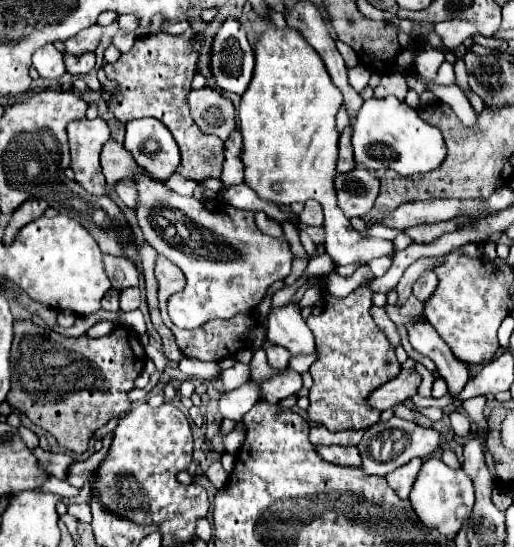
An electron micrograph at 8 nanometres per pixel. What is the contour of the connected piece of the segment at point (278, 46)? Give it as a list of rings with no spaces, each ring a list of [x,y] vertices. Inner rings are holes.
[[[289,29],[281,35],[259,35],[255,39],[255,71],[247,91],[241,95],[239,105],[239,129],[243,135],[243,165],[245,165],[245,183],[257,191],[257,195],[265,201],[277,205],[291,205],[295,201],[315,199],[323,205],[325,211],[325,233],[327,243],[325,251],[331,255],[335,265],[367,265],[371,259],[381,257],[393,251],[393,243],[385,239],[373,239],[373,243],[361,237],[349,223],[345,215],[337,209],[333,179],[335,179],[335,163],[337,163],[337,129],[335,115],[343,103],[343,95],[339,87],[329,79],[329,71],[325,71],[325,63],[317,51],[301,37],[299,31]]]

